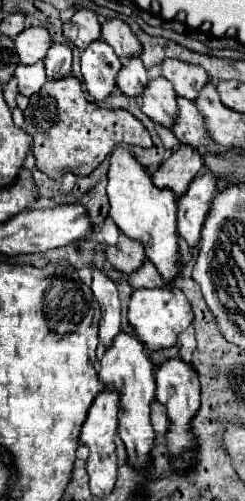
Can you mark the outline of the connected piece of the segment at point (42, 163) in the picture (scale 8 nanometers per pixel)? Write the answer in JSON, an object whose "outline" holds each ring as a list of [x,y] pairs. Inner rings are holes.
{"outline":[[[74,76],[46,82],[38,94],[30,96],[24,118],[24,130],[32,136],[30,150],[36,156],[36,166],[50,178],[58,178],[64,172],[74,172],[80,176],[90,174],[102,164],[116,144],[152,146],[148,130],[136,116],[128,110],[100,108],[86,100],[82,84]]]}

